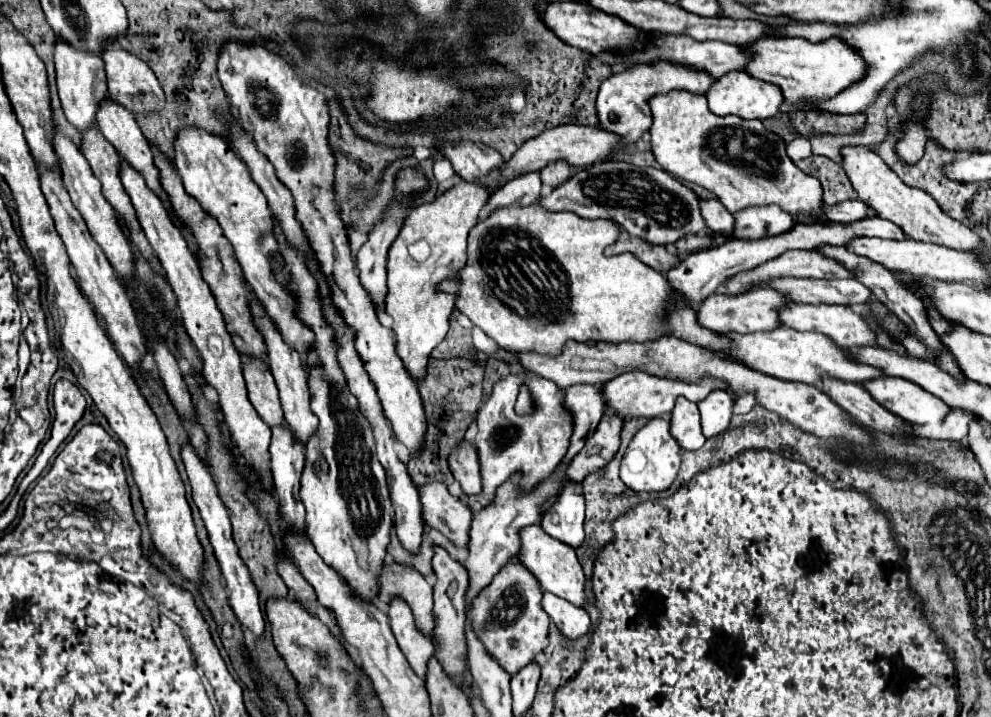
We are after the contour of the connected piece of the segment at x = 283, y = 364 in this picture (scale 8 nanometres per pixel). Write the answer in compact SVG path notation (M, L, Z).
M253 300L253 306L251 310L255 310L255 324L259 326L259 330L263 332L265 336L265 342L267 342L267 352L269 352L269 368L271 368L271 374L277 382L277 388L279 388L279 398L281 398L281 406L283 406L283 414L285 414L285 422L289 424L289 428L293 430L293 436L303 444L307 446L307 442L313 438L313 434L317 432L317 416L311 412L309 408L309 400L311 400L311 394L309 394L309 386L307 386L307 372L305 372L305 366L299 358L299 354L295 354L291 348L287 348L287 344L283 342L283 338L279 338L279 332L275 330L275 326L271 326L271 318L267 318L265 310L259 306L257 300Z

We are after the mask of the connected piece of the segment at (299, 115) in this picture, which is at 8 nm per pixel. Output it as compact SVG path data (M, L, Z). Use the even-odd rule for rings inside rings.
M237 42L225 44L219 54L219 80L231 106L239 112L243 130L253 134L257 150L269 158L275 166L275 174L279 174L279 180L295 198L299 222L303 222L303 230L307 230L307 238L311 238L311 246L315 246L315 256L323 266L323 274L327 274L327 280L331 282L335 306L339 306L339 312L347 318L349 326L355 326L355 348L375 382L385 418L389 420L395 438L405 444L411 454L421 452L427 436L427 418L417 382L407 374L401 358L395 354L395 334L379 324L371 298L367 298L367 292L359 286L347 230L343 230L335 202L331 202L335 158L327 144L329 110L325 96L315 88L305 86L281 56L261 46L249 48Z

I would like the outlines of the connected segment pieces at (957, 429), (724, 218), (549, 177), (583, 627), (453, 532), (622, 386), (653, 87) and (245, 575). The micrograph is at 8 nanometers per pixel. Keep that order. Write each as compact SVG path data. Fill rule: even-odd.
M951 410L951 414L947 414L945 422L941 426L913 426L917 436L923 438L949 438L949 440L963 440L967 438L967 424L969 424L971 416L963 414L961 410Z
M717 198L703 200L703 218L709 226L709 230L717 234L733 234L735 230L735 218L725 210L725 206Z
M551 162L541 170L541 182L545 186L561 186L571 176L571 168L565 162Z
M551 592L543 594L543 610L549 614L549 618L557 624L561 634L565 634L567 638L579 638L589 632L591 626L589 614L583 608L573 606L563 598L557 598Z
M427 484L419 488L419 494L421 494L423 516L427 518L427 524L439 530L455 546L467 548L469 526L473 518L469 506L463 500L453 498L447 486L443 484Z
M631 372L631 374L621 374L619 378L613 378L611 382L603 384L603 398L605 398L605 416L617 416L623 422L633 420L633 418L657 418L665 416L669 418L677 396L685 396L691 402L701 402L711 390L729 390L729 386L723 380L717 378L701 378L697 384L689 384L683 380L671 380L671 378L659 378L651 376L645 372Z
M651 62L649 66L631 66L627 70L615 72L611 78L607 78L601 84L599 96L597 96L597 112L601 120L601 128L607 128L609 132L615 132L621 136L621 142L633 144L637 142L645 132L651 128L651 108L649 98L655 94L667 94L671 90L687 90L693 94L705 94L715 78L699 70L695 66L685 66L679 62Z
M189 444L183 446L183 462L185 462L185 468L187 468L187 476L189 476L189 482L191 482L191 488L193 488L193 502L195 506L199 508L201 512L201 518L207 526L207 532L209 532L209 540L211 540L211 546L215 550L215 556L221 564L221 570L223 570L223 576L227 580L227 586L231 590L231 608L235 612L235 616L239 618L239 622L249 630L253 632L255 638L261 638L265 634L265 616L263 616L263 610L261 610L261 604L259 604L259 590L251 578L251 572L249 568L245 566L243 558L239 556L239 548L233 540L233 532L231 532L231 522L229 522L229 514L227 514L227 508L225 504L221 502L219 494L217 494L217 486L207 470L207 466L203 466L203 462L195 456L193 448Z

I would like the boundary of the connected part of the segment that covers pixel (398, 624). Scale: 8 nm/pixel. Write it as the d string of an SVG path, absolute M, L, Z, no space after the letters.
M391 598L389 602L389 624L403 650L407 662L419 678L427 678L427 662L435 652L431 638L427 638L415 624L415 616L403 598Z

